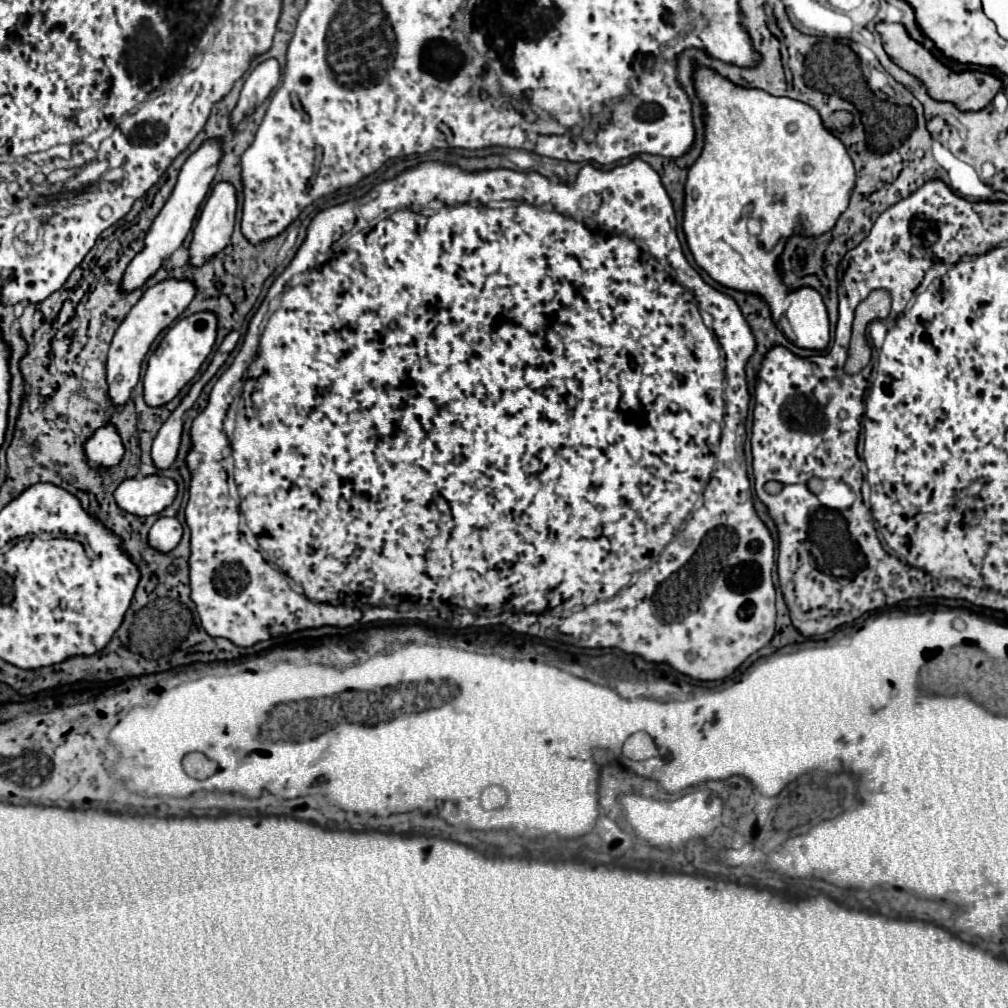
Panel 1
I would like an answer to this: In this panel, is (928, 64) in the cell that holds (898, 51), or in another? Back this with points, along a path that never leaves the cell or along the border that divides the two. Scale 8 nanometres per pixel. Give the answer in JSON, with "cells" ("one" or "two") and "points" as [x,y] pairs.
{"cells":"one","points":[[913,61]]}

